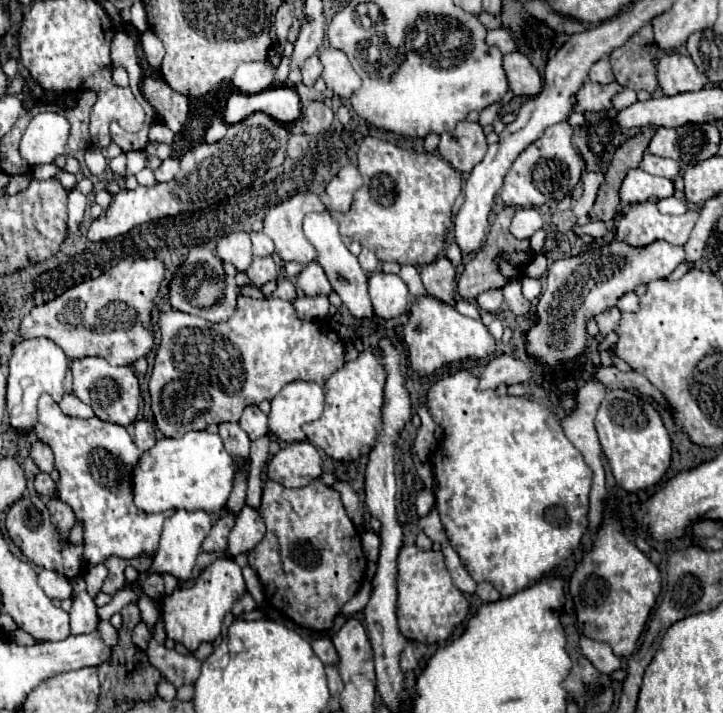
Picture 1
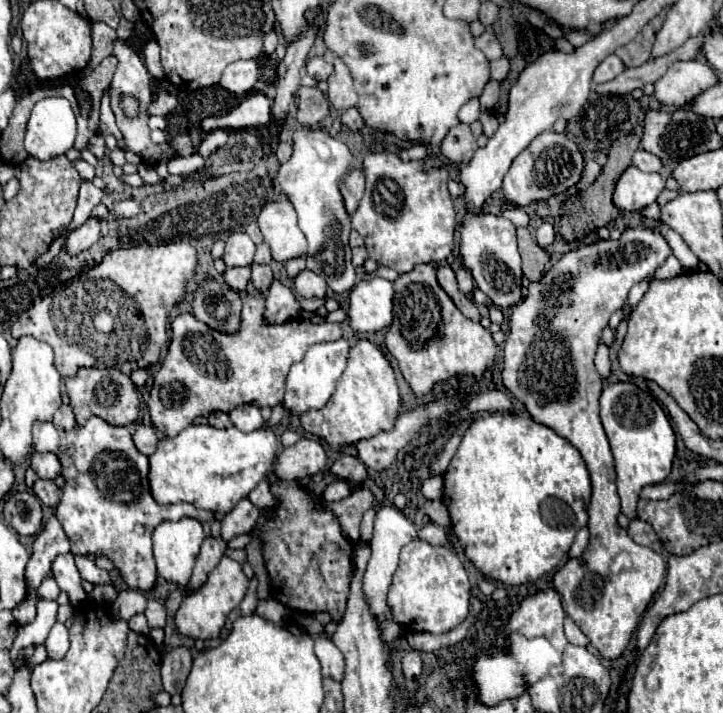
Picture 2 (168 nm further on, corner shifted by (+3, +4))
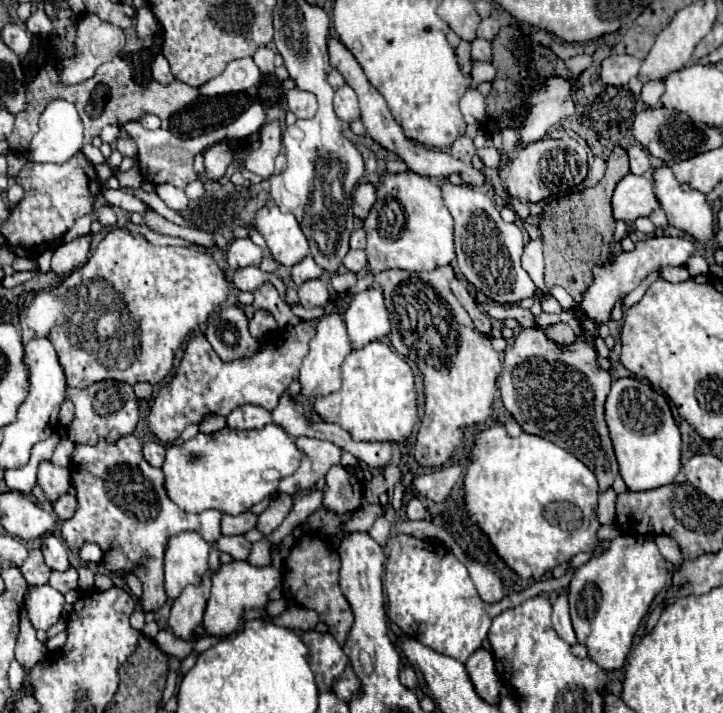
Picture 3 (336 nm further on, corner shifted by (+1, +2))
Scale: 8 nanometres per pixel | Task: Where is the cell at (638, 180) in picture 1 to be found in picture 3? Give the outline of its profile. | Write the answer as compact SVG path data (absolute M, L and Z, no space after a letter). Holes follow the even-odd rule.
M627 174L615 188L613 194L613 216L615 220L635 222L639 216L649 216L659 206L655 186L651 178Z

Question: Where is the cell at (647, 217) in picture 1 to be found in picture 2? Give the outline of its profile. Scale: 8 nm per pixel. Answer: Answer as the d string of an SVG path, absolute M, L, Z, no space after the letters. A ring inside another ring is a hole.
M661 224L661 226L659 226L659 232L667 238L667 242L669 242L669 246L671 246L671 250L673 250L673 254L677 256L677 260L681 262L681 266L683 266L683 268L687 268L687 270L697 270L699 258L689 250L689 246L685 246L683 238L681 238L677 232L669 230L669 226L665 226L665 224Z

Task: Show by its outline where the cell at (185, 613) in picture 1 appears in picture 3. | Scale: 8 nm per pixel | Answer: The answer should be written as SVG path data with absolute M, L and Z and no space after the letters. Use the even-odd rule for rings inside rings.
M231 562L221 564L219 570L213 574L213 588L211 596L207 600L205 616L203 616L203 628L211 636L229 636L237 630L239 620L245 610L251 608L265 608L267 594L281 582L279 570L267 566L267 568L255 568L249 562Z

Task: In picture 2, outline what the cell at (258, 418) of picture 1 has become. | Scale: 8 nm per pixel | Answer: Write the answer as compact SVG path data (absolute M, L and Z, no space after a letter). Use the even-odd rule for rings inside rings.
M243 404L237 406L229 412L229 420L233 422L233 426L237 426L241 432L253 432L257 428L261 428L265 424L261 412L257 406L253 404Z

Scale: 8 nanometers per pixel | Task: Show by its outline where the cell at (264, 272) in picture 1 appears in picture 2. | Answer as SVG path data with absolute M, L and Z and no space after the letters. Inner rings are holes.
M253 264L251 270L253 270L253 274L251 274L251 282L253 282L255 290L257 290L257 292L265 292L265 290L269 290L271 280L273 280L271 266L259 266L259 264Z

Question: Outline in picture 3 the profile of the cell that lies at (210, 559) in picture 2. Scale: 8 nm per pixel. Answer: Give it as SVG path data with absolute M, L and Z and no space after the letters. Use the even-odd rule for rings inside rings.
M211 570L203 574L197 586L187 586L181 592L181 596L173 602L169 624L171 624L171 632L177 638L183 638L183 640L193 638L195 626L199 626L203 620L209 590L211 590Z

